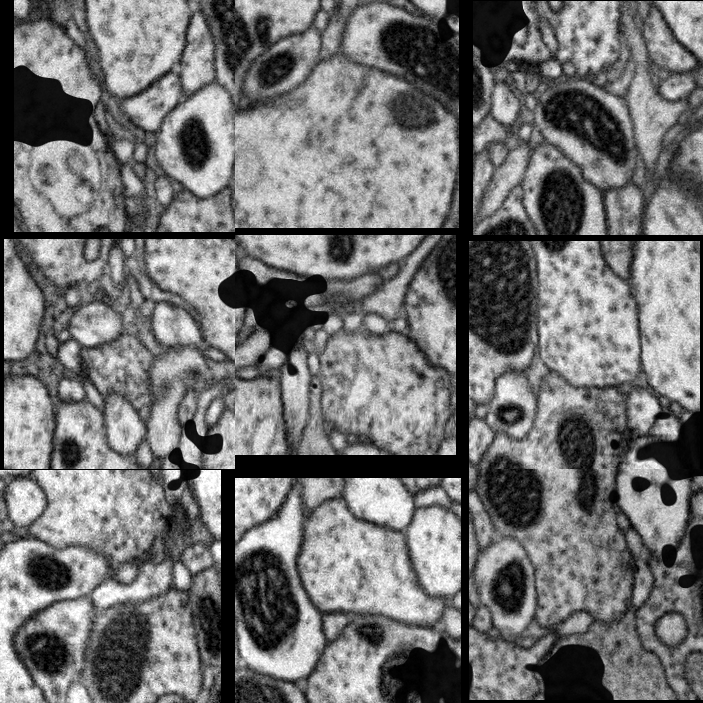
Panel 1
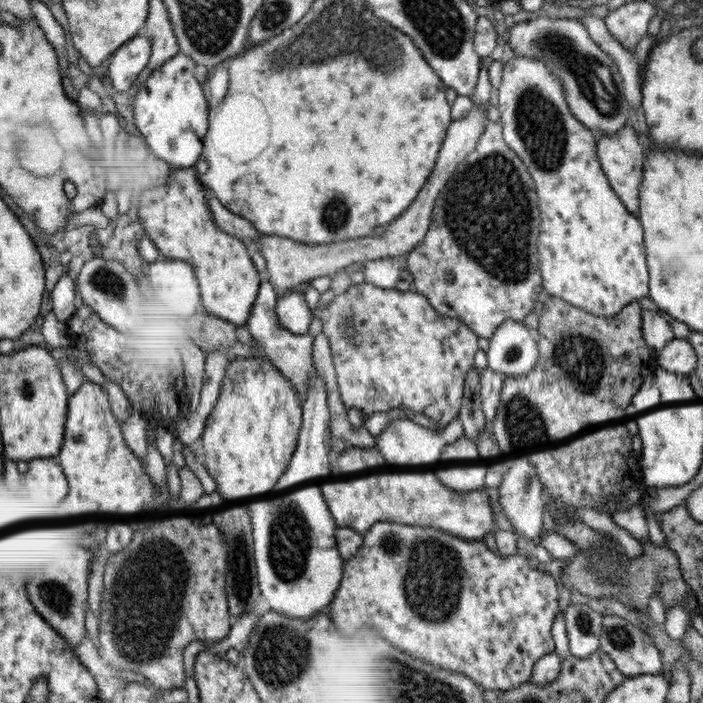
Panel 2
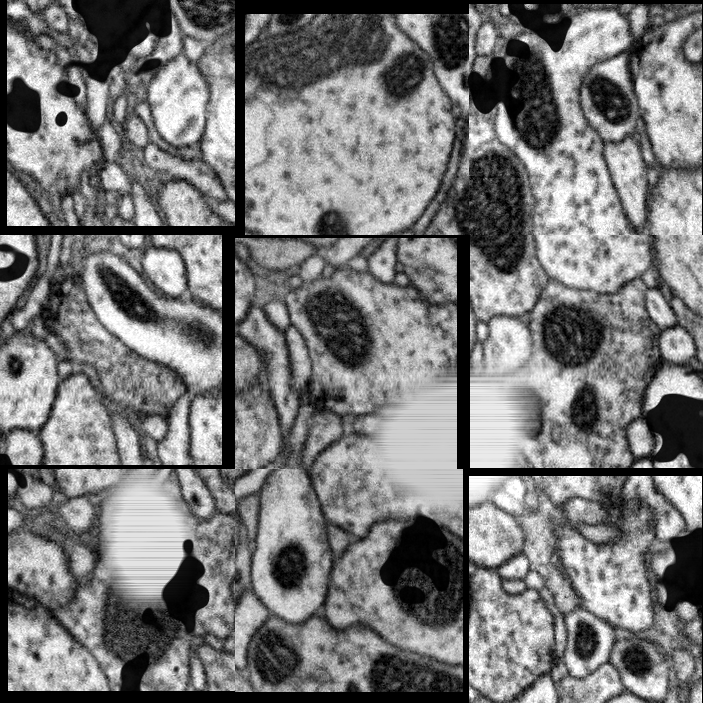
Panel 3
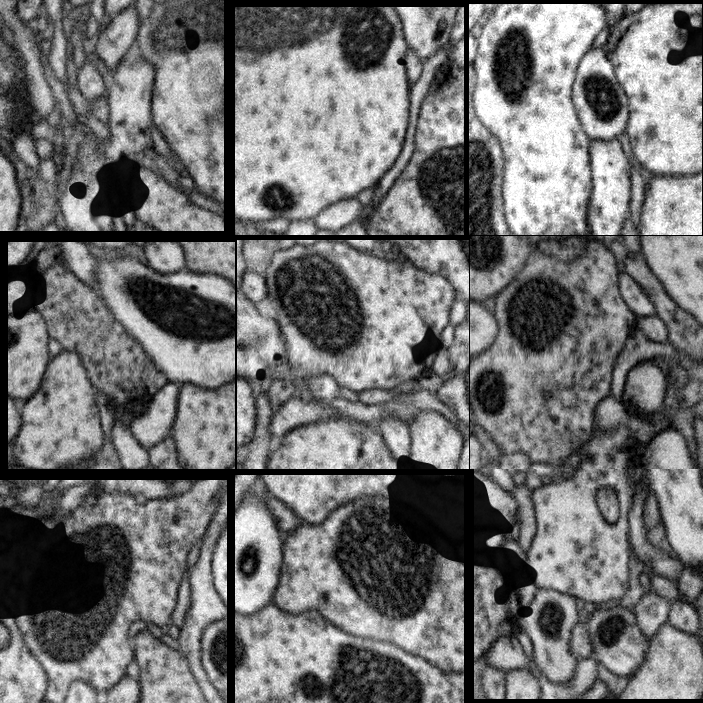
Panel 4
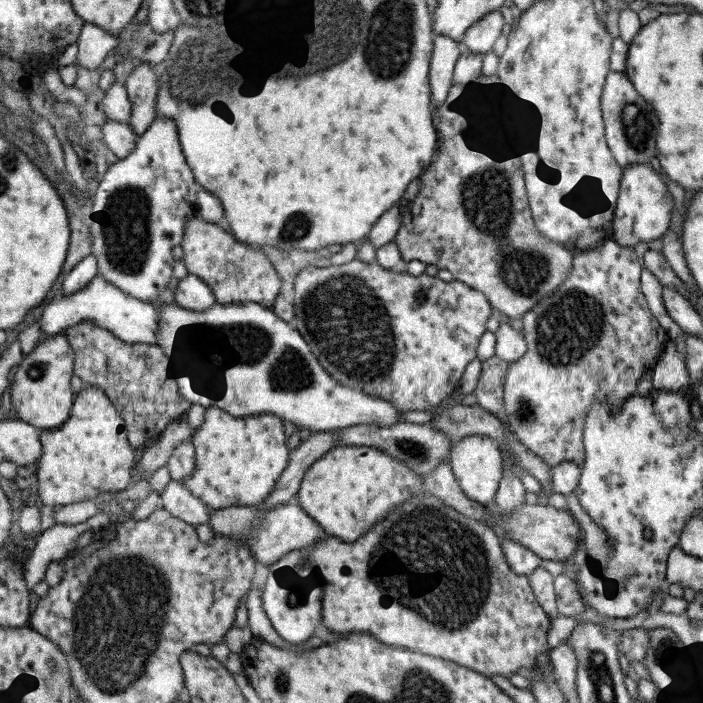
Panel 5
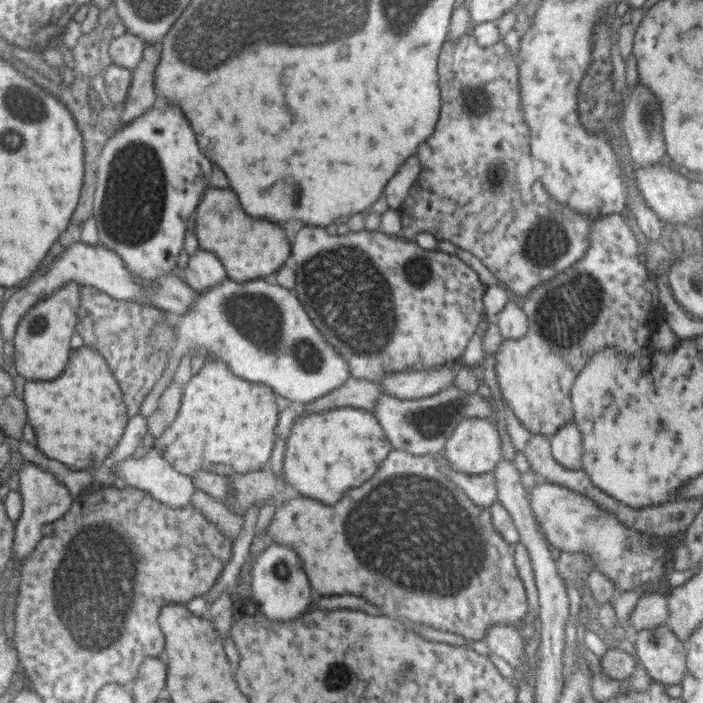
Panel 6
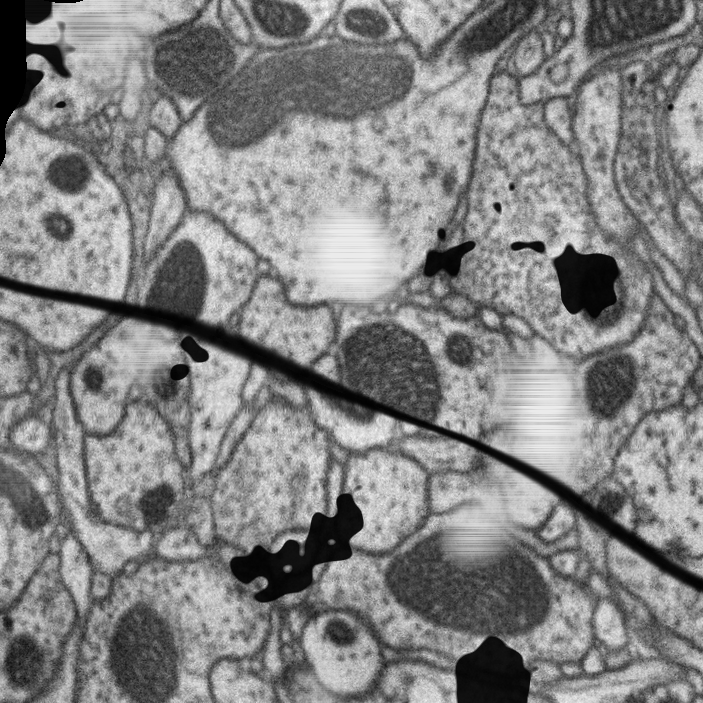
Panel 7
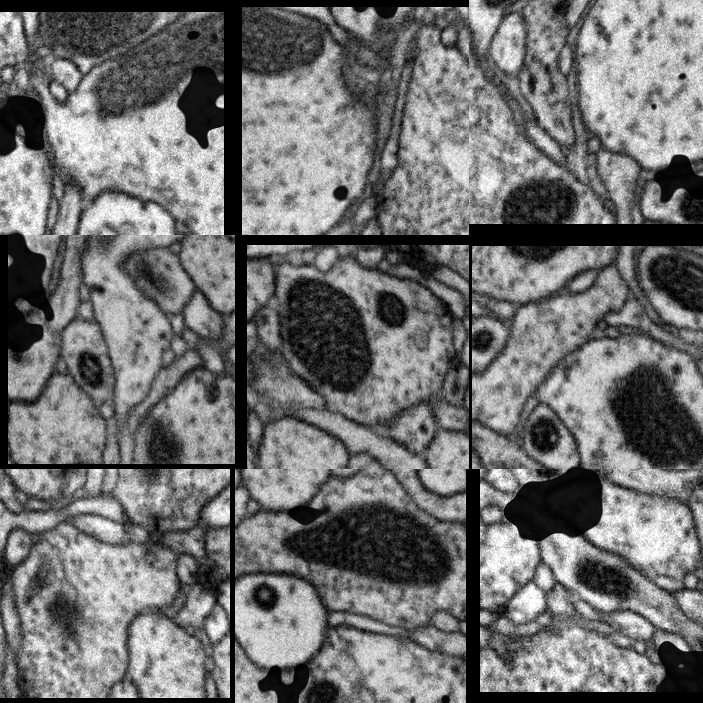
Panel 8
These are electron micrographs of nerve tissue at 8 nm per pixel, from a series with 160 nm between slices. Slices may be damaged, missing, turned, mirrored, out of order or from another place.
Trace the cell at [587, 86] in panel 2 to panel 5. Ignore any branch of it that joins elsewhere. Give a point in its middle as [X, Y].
[630, 124]

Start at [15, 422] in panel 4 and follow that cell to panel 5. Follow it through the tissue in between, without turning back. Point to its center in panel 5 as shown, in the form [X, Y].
[12, 440]

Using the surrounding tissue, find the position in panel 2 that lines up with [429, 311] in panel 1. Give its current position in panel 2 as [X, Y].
[438, 268]

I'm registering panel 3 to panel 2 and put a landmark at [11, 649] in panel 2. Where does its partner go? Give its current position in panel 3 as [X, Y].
[19, 643]

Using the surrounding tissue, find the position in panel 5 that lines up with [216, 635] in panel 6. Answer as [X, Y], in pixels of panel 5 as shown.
[233, 672]

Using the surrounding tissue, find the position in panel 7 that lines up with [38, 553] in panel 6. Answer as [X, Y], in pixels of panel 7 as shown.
[93, 618]

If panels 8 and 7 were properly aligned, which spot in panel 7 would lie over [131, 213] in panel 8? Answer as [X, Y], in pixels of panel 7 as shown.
[220, 259]

